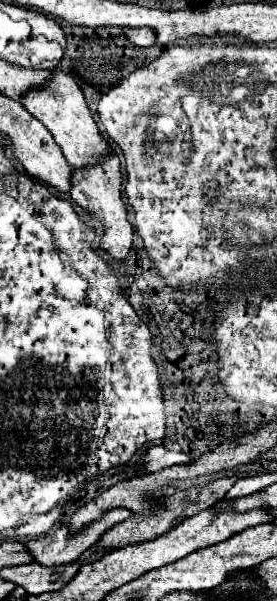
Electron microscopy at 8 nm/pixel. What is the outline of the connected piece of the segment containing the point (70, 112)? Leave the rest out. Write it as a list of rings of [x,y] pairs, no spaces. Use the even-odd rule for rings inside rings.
[[[59,73],[59,77],[55,77],[55,85],[51,85],[51,93],[31,93],[31,97],[23,99],[23,105],[33,117],[37,117],[47,127],[71,167],[85,169],[91,165],[99,165],[113,153],[109,141],[101,137],[93,115],[85,103],[83,91],[73,81],[73,77]]]

